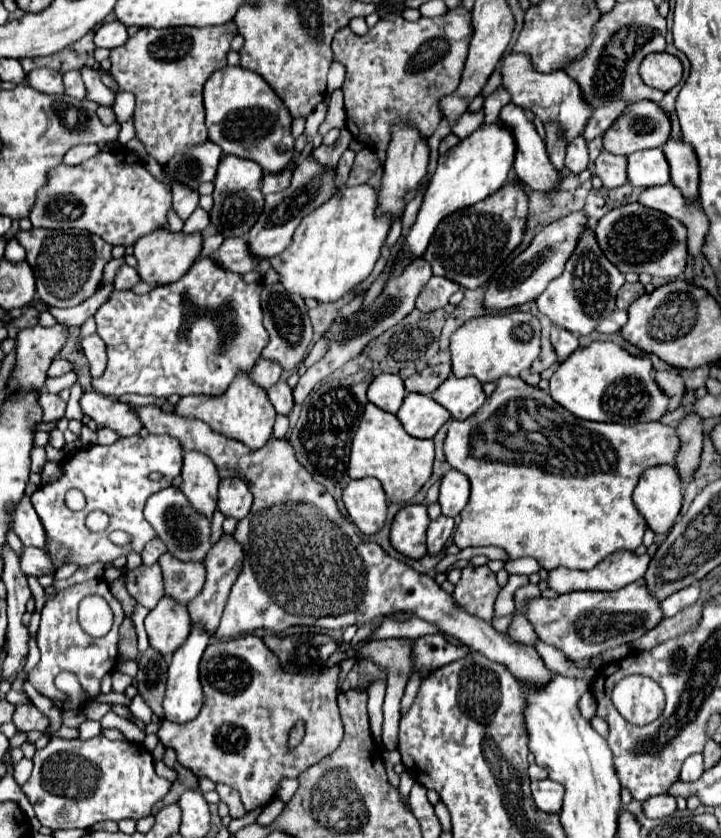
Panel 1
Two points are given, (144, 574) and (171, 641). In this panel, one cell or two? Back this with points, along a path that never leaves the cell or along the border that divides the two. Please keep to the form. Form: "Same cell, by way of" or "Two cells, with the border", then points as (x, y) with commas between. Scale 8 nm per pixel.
Two cells, with the border (149, 610), (154, 609), (164, 596)

